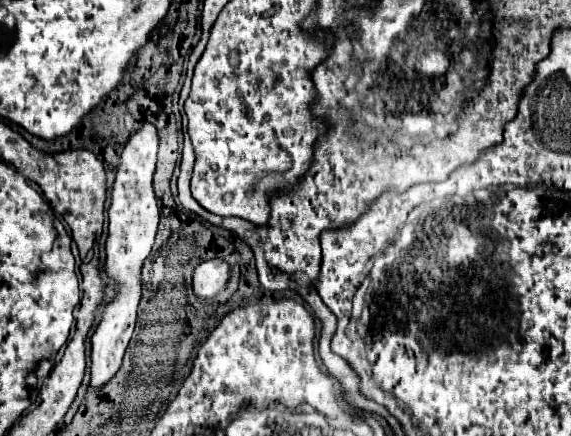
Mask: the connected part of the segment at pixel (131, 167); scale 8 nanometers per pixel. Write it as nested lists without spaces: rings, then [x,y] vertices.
[[[143,125],[135,135],[131,135],[129,143],[123,149],[121,163],[117,167],[117,179],[113,183],[113,197],[109,207],[109,239],[107,239],[107,261],[105,269],[111,279],[119,285],[119,295],[113,303],[109,303],[103,311],[103,319],[95,329],[91,343],[91,387],[101,389],[121,367],[125,349],[131,341],[137,305],[141,299],[141,265],[151,253],[157,225],[159,225],[159,207],[153,193],[153,173],[157,161],[157,129],[153,125]]]

